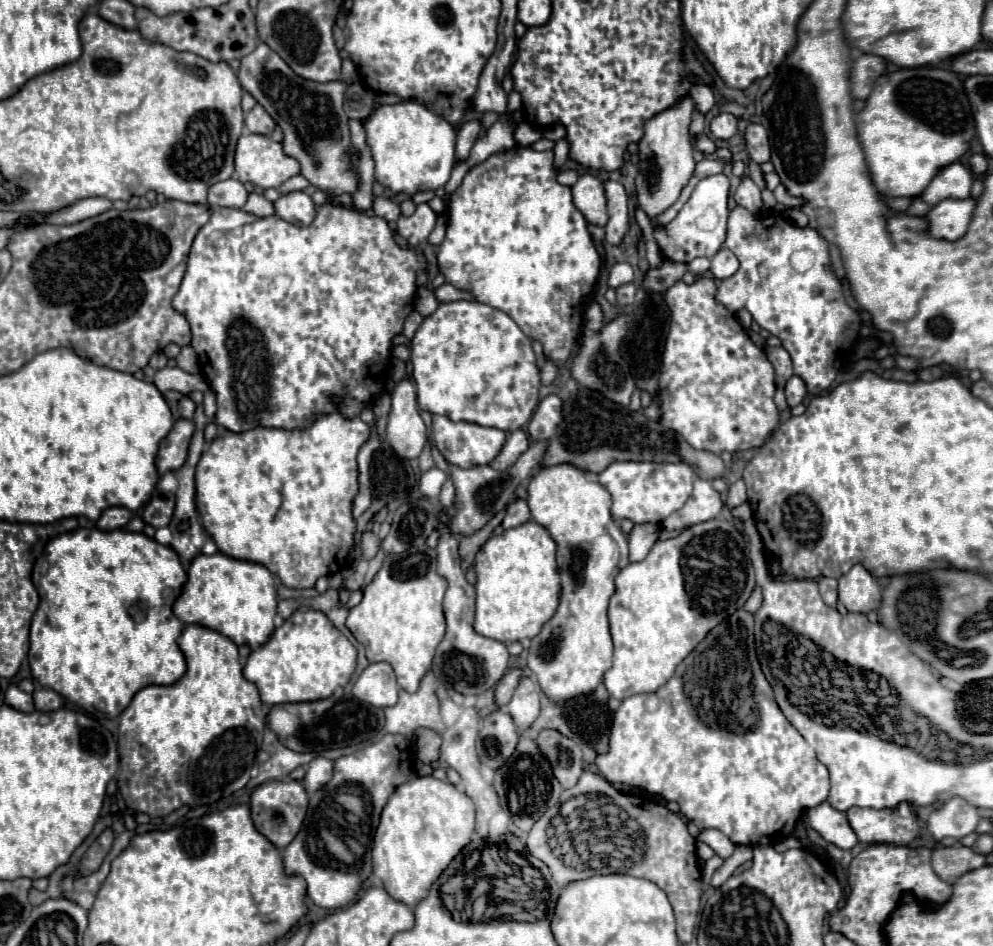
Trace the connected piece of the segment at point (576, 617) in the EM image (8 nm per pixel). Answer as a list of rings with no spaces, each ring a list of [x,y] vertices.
[[[558,464],[558,466],[550,466],[550,468],[538,468],[534,470],[532,478],[530,478],[530,484],[528,484],[528,506],[530,506],[530,512],[532,512],[532,518],[534,522],[542,524],[544,528],[550,530],[554,542],[558,544],[558,570],[560,570],[560,578],[562,578],[562,594],[560,594],[560,604],[558,604],[558,610],[556,614],[542,626],[540,634],[532,638],[532,644],[530,644],[530,650],[528,650],[528,668],[532,670],[532,674],[536,676],[536,682],[540,684],[542,692],[554,702],[554,704],[566,704],[568,700],[574,700],[578,696],[584,696],[584,694],[590,694],[598,688],[598,684],[602,682],[606,670],[610,670],[612,666],[612,638],[610,638],[610,624],[608,624],[608,602],[614,594],[614,578],[616,574],[630,562],[628,560],[628,538],[626,534],[620,530],[620,526],[612,520],[610,516],[610,494],[604,486],[600,486],[596,480],[590,480],[590,474],[582,472],[580,468],[576,466],[570,466],[570,464]]]

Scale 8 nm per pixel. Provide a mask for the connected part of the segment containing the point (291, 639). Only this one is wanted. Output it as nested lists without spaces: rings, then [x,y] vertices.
[[[298,610],[270,640],[256,648],[244,666],[244,676],[256,684],[262,702],[268,706],[286,702],[312,702],[334,694],[336,688],[346,686],[356,670],[358,652],[352,642],[328,620],[324,612]]]

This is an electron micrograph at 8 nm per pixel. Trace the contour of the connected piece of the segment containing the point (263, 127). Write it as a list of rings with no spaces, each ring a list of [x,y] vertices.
[[[256,104],[256,106],[246,114],[246,130],[248,130],[248,132],[270,136],[274,128],[276,128],[276,122],[272,120],[272,116],[270,116],[260,104]]]

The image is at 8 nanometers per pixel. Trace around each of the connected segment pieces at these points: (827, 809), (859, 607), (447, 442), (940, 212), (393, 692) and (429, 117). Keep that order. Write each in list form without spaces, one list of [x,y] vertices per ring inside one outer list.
[[[828,802],[806,810],[804,826],[814,828],[826,842],[836,844],[842,850],[850,850],[858,844],[858,838],[850,828],[846,814],[834,810]]]
[[[856,564],[844,576],[840,576],[838,598],[848,612],[868,614],[880,606],[882,590],[870,572],[864,566]]]
[[[434,416],[432,418],[432,438],[440,454],[450,464],[456,464],[460,468],[472,468],[472,466],[490,464],[498,456],[498,452],[502,450],[506,442],[506,432],[498,428],[484,428],[484,426],[470,424],[470,422],[452,422],[446,416]]]
[[[972,198],[966,200],[944,200],[924,216],[928,222],[928,232],[932,238],[938,240],[958,240],[966,234],[972,212],[974,212],[976,202]]]
[[[386,662],[370,664],[356,680],[352,694],[376,708],[394,706],[398,700],[398,682],[392,666]]]
[[[418,102],[378,106],[366,128],[366,144],[374,160],[374,178],[396,194],[442,188],[454,168],[456,130]]]

